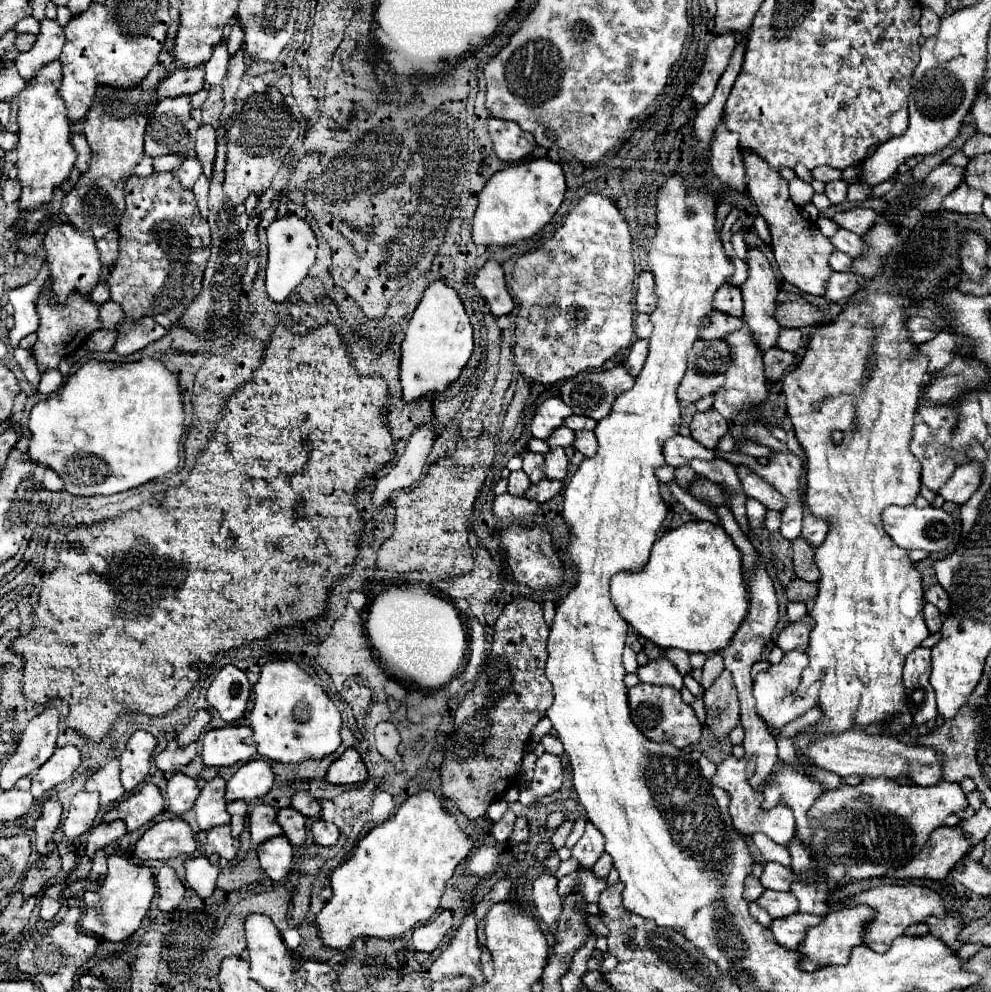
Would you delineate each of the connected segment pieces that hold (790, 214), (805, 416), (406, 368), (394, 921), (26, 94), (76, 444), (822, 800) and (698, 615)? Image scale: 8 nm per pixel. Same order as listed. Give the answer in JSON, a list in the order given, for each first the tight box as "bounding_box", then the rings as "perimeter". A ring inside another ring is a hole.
[{"bounding_box":[744,151,836,295],"perimeter":[[[744,151],[744,169],[748,179],[748,195],[756,203],[758,213],[768,223],[772,235],[772,251],[782,277],[804,293],[824,295],[826,283],[832,275],[832,269],[828,267],[828,259],[832,251],[836,251],[830,239],[824,237],[818,231],[818,227],[798,211],[800,207],[794,205],[794,201],[788,195],[788,181],[778,171],[768,167],[768,163],[764,163],[756,153]]]},{"bounding_box":[782,219,930,735],"perimeter":[[[880,219],[876,221],[876,227],[864,235],[864,241],[868,241],[870,253],[864,259],[856,259],[852,271],[866,277],[866,297],[852,297],[832,323],[818,327],[812,333],[800,365],[782,381],[788,399],[788,417],[808,463],[806,507],[816,519],[822,519],[828,525],[824,543],[816,547],[816,565],[822,579],[818,583],[814,609],[810,611],[810,617],[816,623],[810,633],[810,665],[804,669],[800,683],[800,689],[808,689],[814,681],[822,683],[818,695],[822,719],[814,723],[814,731],[822,735],[866,729],[888,719],[900,719],[904,727],[910,727],[912,713],[904,703],[902,667],[906,655],[920,647],[920,643],[930,635],[922,617],[922,573],[916,569],[908,551],[896,547],[896,543],[888,539],[888,533],[880,523],[884,507],[912,505],[920,495],[922,467],[910,451],[910,441],[922,393],[920,385],[924,383],[930,359],[914,353],[914,343],[906,331],[910,283],[894,279],[898,273],[894,257],[900,257],[904,251],[900,233],[888,223],[888,219]],[[834,431],[842,431],[840,443],[834,443]]]},{"bounding_box":[400,281,472,403],"perimeter":[[[434,281],[416,307],[406,337],[402,341],[400,359],[400,383],[402,399],[406,403],[416,403],[428,393],[446,391],[462,373],[472,355],[472,325],[464,311],[464,305],[456,291],[442,281]]]},{"bounding_box":[316,791,472,951],"perimeter":[[[434,791],[408,797],[398,813],[374,827],[358,843],[356,853],[332,873],[332,899],[316,917],[322,943],[346,951],[358,937],[396,939],[418,923],[428,923],[446,881],[472,847],[466,831],[442,807]]]},{"bounding_box":[16,61,76,211],"perimeter":[[[60,61],[48,63],[36,79],[28,81],[24,91],[18,95],[18,125],[20,141],[16,147],[18,153],[18,181],[22,185],[22,195],[18,199],[20,209],[30,211],[46,205],[54,197],[54,189],[64,183],[74,167],[76,151],[70,145],[70,121],[66,117],[66,107],[58,97],[58,87],[62,81]]]},{"bounding_box":[30,359,184,495],"perimeter":[[[88,359],[68,377],[60,391],[32,407],[30,433],[30,459],[54,469],[72,495],[112,495],[164,477],[180,463],[178,445],[184,433],[184,403],[178,375],[154,359],[134,363],[102,363],[98,359]]]},{"bounding_box":[808,777,968,881],"perimeter":[[[864,777],[856,787],[842,785],[818,797],[808,815],[826,821],[826,827],[814,837],[814,843],[828,849],[828,857],[824,859],[828,859],[828,863],[844,863],[848,867],[846,875],[858,881],[874,875],[882,877],[910,863],[924,847],[930,833],[944,825],[950,815],[966,807],[968,801],[958,783],[940,781],[938,785],[922,787],[900,785],[888,777]],[[858,795],[868,795],[870,801],[858,801]]]},{"bounding_box":[612,521,748,653],"perimeter":[[[688,521],[656,539],[650,559],[640,571],[620,571],[612,577],[612,601],[628,625],[658,647],[678,647],[688,653],[722,651],[748,613],[748,593],[742,573],[742,555],[732,537],[710,521]]]}]

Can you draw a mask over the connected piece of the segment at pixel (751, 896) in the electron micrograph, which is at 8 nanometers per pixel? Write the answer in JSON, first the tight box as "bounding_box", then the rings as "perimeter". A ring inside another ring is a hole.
{"bounding_box":[744,875,764,903],"perimeter":[[[748,875],[746,889],[748,889],[748,891],[744,891],[744,899],[746,899],[748,903],[754,903],[754,901],[762,895],[762,891],[764,891],[764,887],[760,885],[760,881],[758,881],[754,875]]]}

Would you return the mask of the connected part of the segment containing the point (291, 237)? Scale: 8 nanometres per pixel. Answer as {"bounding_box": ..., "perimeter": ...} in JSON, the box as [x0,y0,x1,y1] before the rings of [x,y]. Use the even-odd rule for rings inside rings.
{"bounding_box":[266,215,316,303],"perimeter":[[[296,215],[278,217],[268,227],[268,267],[266,267],[266,293],[274,303],[282,303],[292,289],[296,289],[308,275],[316,259],[316,237],[310,225]]]}

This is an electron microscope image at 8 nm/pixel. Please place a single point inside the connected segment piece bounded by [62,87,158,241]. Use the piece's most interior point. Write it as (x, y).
(115, 129)

